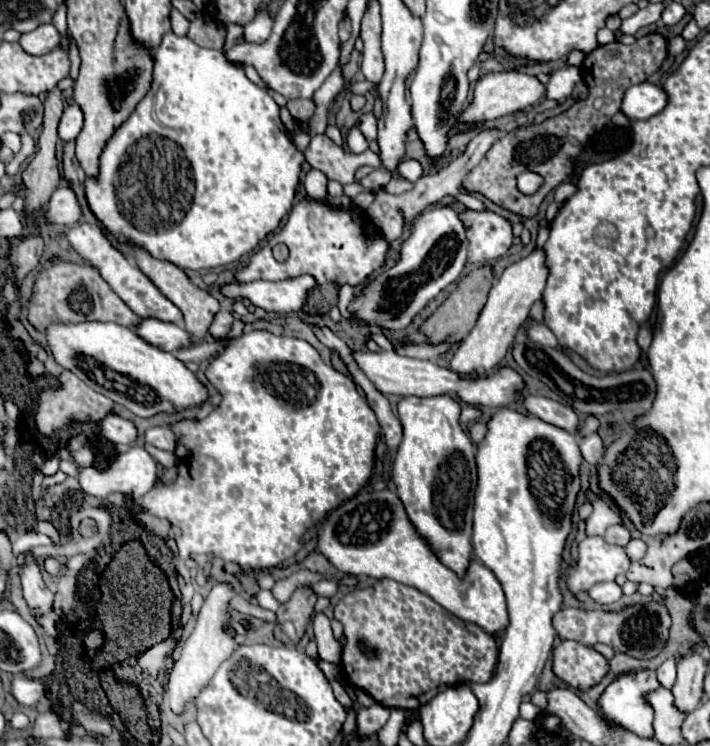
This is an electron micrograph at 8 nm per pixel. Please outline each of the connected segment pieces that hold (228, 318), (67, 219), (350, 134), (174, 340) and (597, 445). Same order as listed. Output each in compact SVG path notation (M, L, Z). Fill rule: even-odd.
M219 309L217 315L213 317L213 323L209 325L207 333L213 339L225 339L229 335L229 331L231 331L231 325L233 325L233 315L229 311L225 311L225 309Z
M59 187L51 201L45 217L57 225L75 225L81 217L81 203L71 187Z
M355 123L355 125L347 131L347 135L345 135L345 147L347 147L347 151L353 153L353 155L363 153L363 151L369 147L365 135L359 131L359 123Z
M147 317L147 319L139 319L139 323L133 327L133 331L147 343L163 349L163 351L177 351L181 347L187 347L191 343L189 333L175 325L175 323L167 323L167 321L159 321L155 317Z
M591 433L591 435L583 437L579 441L579 447L581 447L581 453L583 453L585 461L589 461L591 465L599 465L601 457L603 457L603 443L601 443L601 437L597 433Z

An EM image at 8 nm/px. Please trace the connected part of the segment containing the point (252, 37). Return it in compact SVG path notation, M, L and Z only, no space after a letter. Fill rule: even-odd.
M261 7L257 13L255 13L255 17L259 17L259 19L253 19L253 29L249 31L247 27L243 27L243 31L245 31L245 39L249 39L249 41L255 41L255 43L263 43L267 37L269 37L269 33L271 33L271 25L273 25L273 19L271 19L271 13L267 11L267 7Z

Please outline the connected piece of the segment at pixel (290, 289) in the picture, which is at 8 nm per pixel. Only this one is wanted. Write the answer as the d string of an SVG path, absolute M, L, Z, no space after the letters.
M299 275L283 281L251 281L241 285L223 285L223 295L247 297L255 307L275 313L291 313L305 307L311 291L317 287L313 275Z

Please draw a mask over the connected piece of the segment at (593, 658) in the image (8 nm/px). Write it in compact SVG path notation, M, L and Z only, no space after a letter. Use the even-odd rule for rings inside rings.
M561 641L553 649L553 671L573 689L587 689L607 673L607 659L577 641Z

